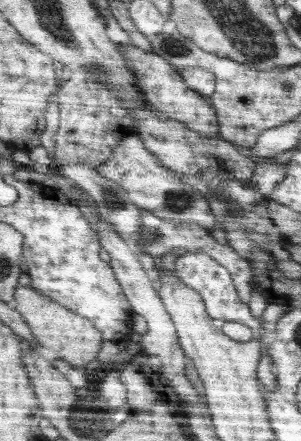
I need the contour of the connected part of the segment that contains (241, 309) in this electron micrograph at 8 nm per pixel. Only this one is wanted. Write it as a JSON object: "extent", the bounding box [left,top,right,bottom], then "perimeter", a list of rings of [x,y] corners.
{"extent":[173,253,261,335],"perimeter":[[[193,253],[180,256],[175,261],[175,271],[173,275],[177,275],[183,285],[187,285],[189,289],[197,291],[202,297],[202,300],[206,304],[207,314],[212,319],[219,318],[223,321],[237,321],[241,325],[247,325],[254,332],[254,335],[260,335],[261,329],[261,318],[253,317],[248,304],[244,304],[240,300],[237,291],[231,281],[231,277],[227,272],[227,268],[223,267],[214,261],[209,255],[203,253]]]}

